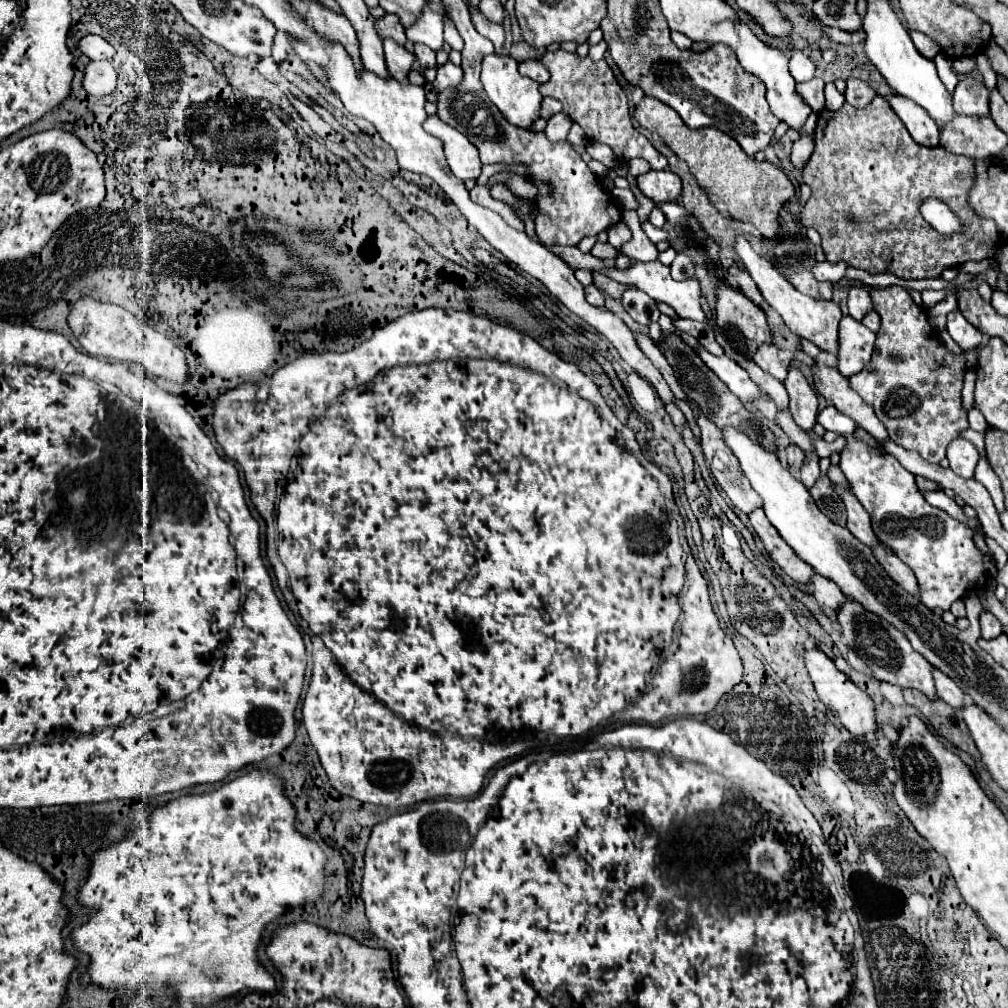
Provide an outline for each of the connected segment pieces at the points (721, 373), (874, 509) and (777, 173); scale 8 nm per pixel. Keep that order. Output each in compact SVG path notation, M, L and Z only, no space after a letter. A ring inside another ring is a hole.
M699 345L695 349L695 353L703 359L703 363L741 399L741 401L749 401L751 403L751 395L765 395L747 375L745 369L741 369L733 359L729 359L727 355L717 357L711 355L703 345Z
M843 435L843 439L847 443L841 451L839 467L843 469L851 491L861 501L861 505L867 509L867 513L871 515L871 525L873 525L877 539L913 569L917 583L919 583L921 601L929 609L939 607L939 609L947 611L953 601L961 599L965 593L985 589L987 581L989 581L985 567L983 567L985 557L973 543L973 531L967 525L963 525L961 521L949 517L943 509L929 505L915 485L915 475L909 473L905 467L901 467L901 463L897 459L893 459L887 453L881 453L879 449L873 449L871 445L867 445L863 439L857 439L855 435Z
M643 97L643 101L635 109L635 119L649 131L661 135L667 147L683 159L701 185L701 189L709 195L711 203L717 207L719 213L727 213L731 219L751 223L761 231L761 237L773 239L779 231L779 211L795 195L795 189L789 177L775 167L773 163L759 163L755 157L749 157L737 147L735 139L717 131L717 129L689 129L685 127L683 119L659 99Z

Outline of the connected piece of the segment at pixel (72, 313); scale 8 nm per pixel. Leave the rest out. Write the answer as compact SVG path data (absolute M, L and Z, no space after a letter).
M81 297L69 307L67 323L77 341L81 343L81 347L93 357L105 357L109 361L119 363L139 363L147 373L155 375L157 379L173 383L189 381L183 351L177 345L173 345L165 335L141 323L133 313L125 311L119 305L101 303L91 297Z

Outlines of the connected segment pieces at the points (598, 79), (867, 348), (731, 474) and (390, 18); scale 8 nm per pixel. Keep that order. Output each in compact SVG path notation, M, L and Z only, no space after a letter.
M555 51L555 53L545 53L541 57L541 61L549 67L551 71L551 79L547 83L541 85L541 95L551 95L555 99L559 99L563 103L563 113L581 125L581 129L585 131L585 137L591 141L599 141L605 143L613 149L615 157L621 161L631 161L635 157L643 157L645 161L649 161L651 169L665 169L667 167L667 159L649 143L649 139L645 135L641 135L633 123L631 123L631 115L629 115L629 105L627 105L627 95L621 89L621 85L617 83L611 67L605 63L605 59L601 61L591 61L589 57L579 59L575 53L567 53L567 51Z
M845 315L839 325L839 373L851 377L861 371L871 359L875 333L865 329L861 321Z
M703 413L699 415L697 425L701 429L701 447L705 459L709 461L711 473L715 475L721 489L727 493L733 505L743 513L749 515L755 509L759 509L761 497L753 491L753 487L745 479L745 473L741 471L737 457L733 455L733 451L729 451L729 447L721 439L721 431Z
M385 13L381 19L375 21L375 27L377 27L377 33L381 35L381 39L391 37L391 39L395 39L395 41L401 43L401 45L407 41L407 37L405 37L405 27L399 23L397 15Z

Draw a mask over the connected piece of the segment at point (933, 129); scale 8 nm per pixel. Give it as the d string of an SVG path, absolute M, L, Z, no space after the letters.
M895 95L889 99L889 105L919 145L927 145L927 147L939 145L937 123L933 123L933 119L929 119L929 115L925 115L925 111L921 111L921 107L917 107L917 103L913 103L909 99L901 99L901 95Z

